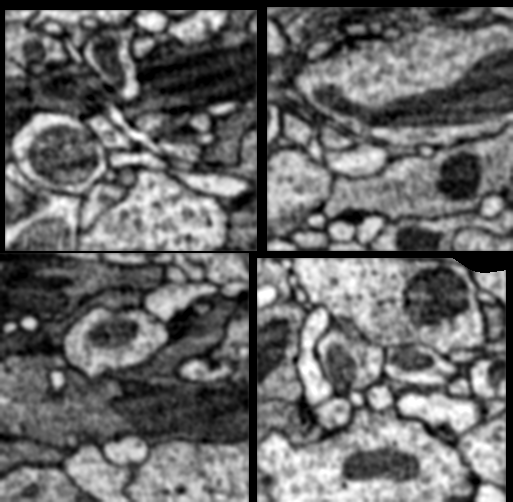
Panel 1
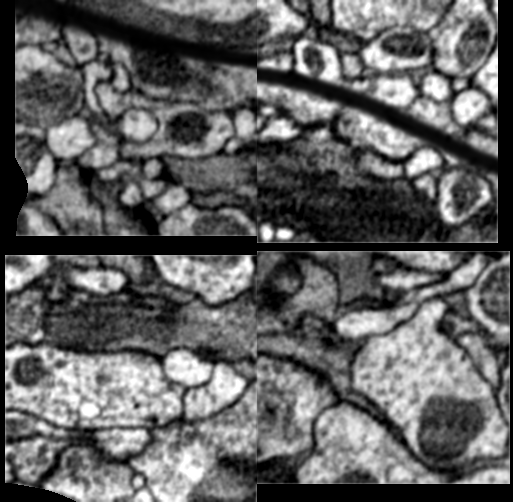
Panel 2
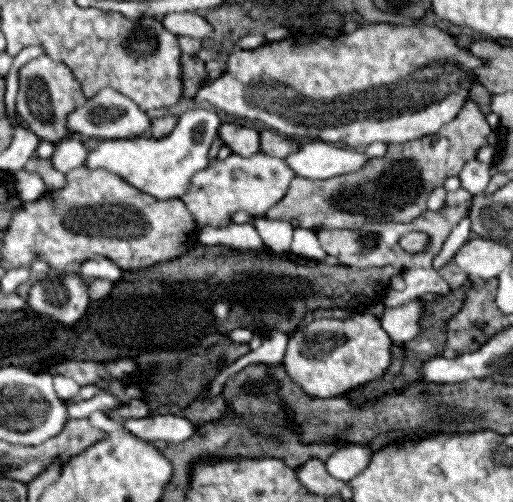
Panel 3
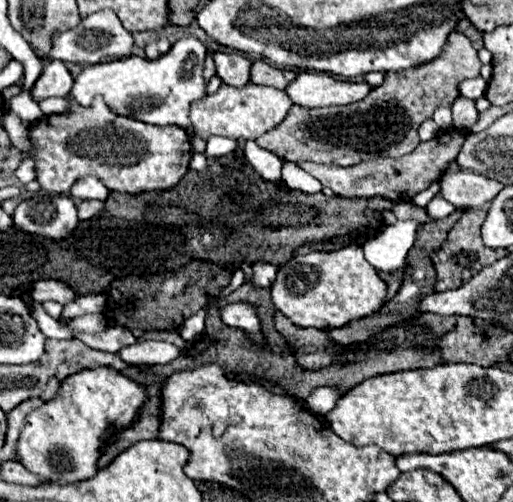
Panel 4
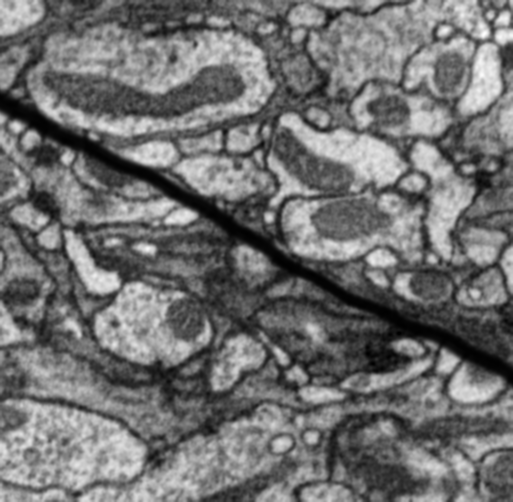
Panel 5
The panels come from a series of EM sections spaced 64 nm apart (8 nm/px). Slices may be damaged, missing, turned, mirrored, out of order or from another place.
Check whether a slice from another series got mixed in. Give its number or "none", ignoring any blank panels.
none

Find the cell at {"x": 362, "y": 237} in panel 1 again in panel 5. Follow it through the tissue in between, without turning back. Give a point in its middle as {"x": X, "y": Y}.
{"x": 180, "y": 217}

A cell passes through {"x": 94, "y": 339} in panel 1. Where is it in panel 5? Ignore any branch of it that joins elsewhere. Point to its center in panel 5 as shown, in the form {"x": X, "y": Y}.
{"x": 160, "y": 329}

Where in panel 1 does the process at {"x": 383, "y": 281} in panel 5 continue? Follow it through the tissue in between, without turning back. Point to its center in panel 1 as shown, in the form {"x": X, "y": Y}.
{"x": 143, "y": 46}

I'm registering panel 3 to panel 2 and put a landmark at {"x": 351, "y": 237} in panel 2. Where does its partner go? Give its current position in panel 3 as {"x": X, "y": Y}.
{"x": 172, "y": 341}

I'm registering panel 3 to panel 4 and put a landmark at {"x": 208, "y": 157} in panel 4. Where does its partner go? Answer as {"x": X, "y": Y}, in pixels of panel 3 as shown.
{"x": 216, "y": 230}

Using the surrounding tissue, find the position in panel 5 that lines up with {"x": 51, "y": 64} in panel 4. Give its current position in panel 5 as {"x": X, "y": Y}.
{"x": 423, "y": 136}

